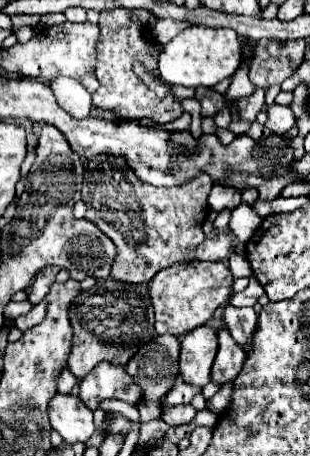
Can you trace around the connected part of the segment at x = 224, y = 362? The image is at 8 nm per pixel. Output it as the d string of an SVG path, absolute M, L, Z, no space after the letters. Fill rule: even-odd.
M226 327L218 329L218 353L212 365L212 381L216 383L234 381L236 375L242 371L244 361L246 353L238 343L234 343L230 331L226 331Z

